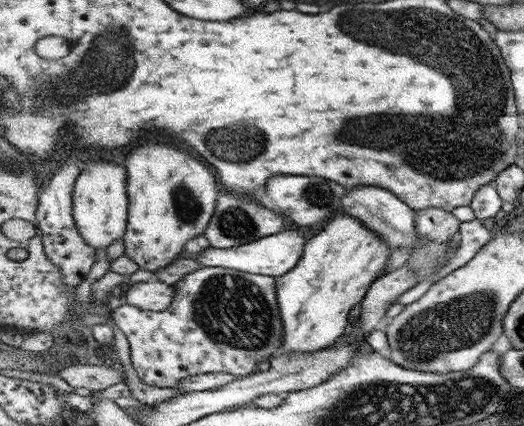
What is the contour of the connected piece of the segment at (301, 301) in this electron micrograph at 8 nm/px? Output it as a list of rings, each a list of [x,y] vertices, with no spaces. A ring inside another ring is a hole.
[[[345,212],[331,218],[329,224],[317,234],[308,236],[298,263],[285,274],[276,278],[276,297],[280,314],[284,323],[284,342],[277,353],[308,353],[321,350],[335,344],[346,334],[345,324],[349,318],[349,310],[363,302],[370,292],[369,286],[377,280],[392,256],[392,248],[375,231],[364,225],[360,218]]]

